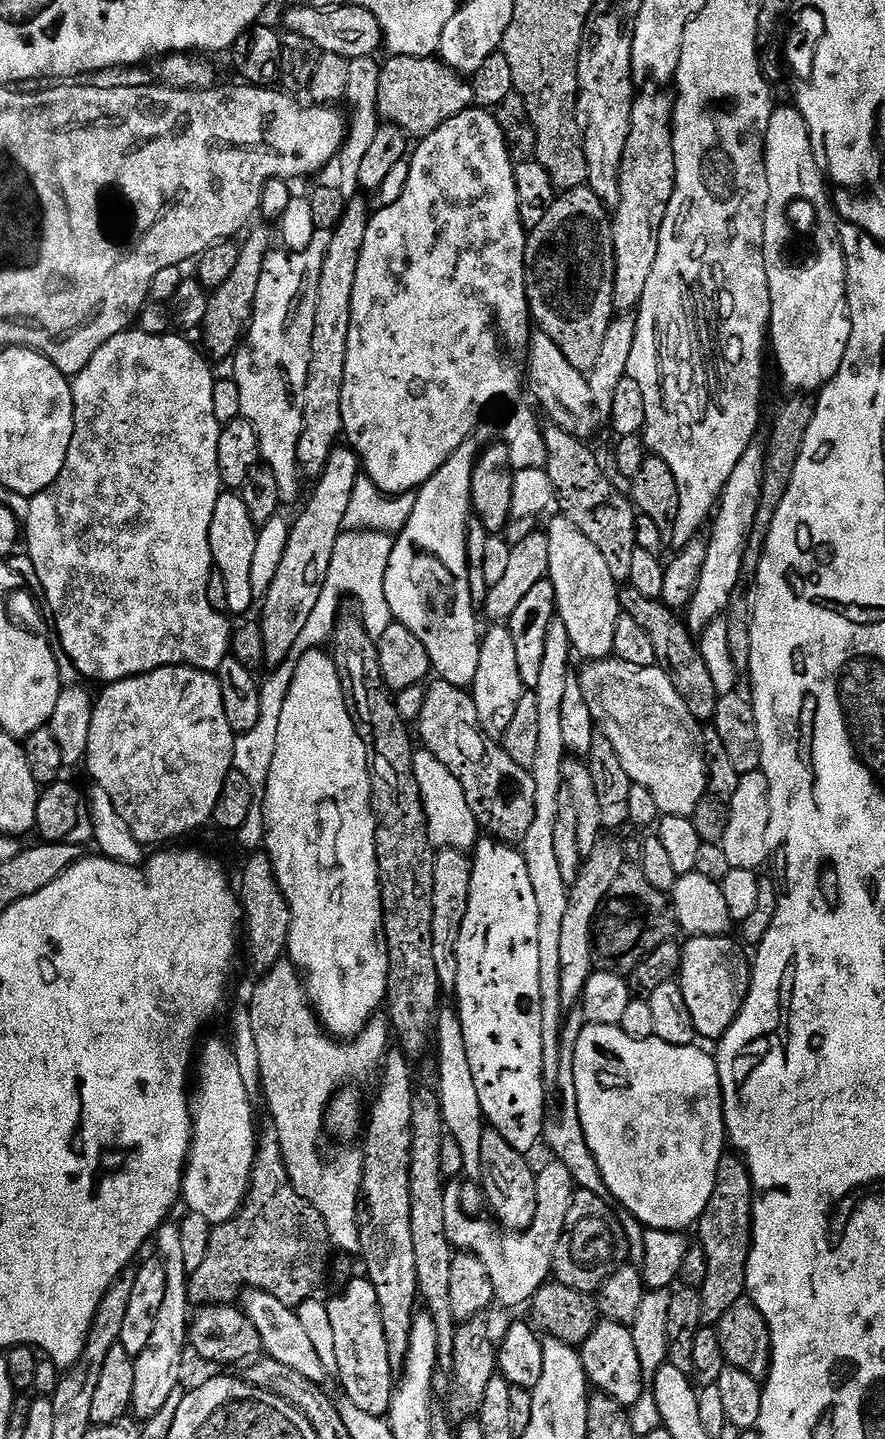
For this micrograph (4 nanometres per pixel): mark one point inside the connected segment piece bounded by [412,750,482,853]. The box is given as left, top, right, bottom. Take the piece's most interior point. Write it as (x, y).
(451, 824)

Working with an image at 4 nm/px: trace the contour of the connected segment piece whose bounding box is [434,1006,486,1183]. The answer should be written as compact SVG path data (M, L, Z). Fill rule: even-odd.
M448 1006L437 1013L436 1051L438 1050L438 1086L436 1093L443 1114L445 1131L456 1138L464 1157L463 1175L469 1183L481 1183L481 1142L486 1121L475 1089L470 1060L466 1055L465 1035L462 1034L459 1013Z

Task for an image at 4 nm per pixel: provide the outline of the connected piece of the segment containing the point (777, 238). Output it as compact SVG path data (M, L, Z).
M777 107L773 111L764 139L766 182L770 186L764 219L764 265L772 303L768 331L770 352L776 355L776 368L785 386L792 388L788 390L796 394L819 393L836 377L842 358L846 358L846 346L852 333L852 317L848 315L848 261L844 259L840 241L838 212L836 216L832 209L826 172L818 159L817 145L815 148L812 143L813 134L799 108Z

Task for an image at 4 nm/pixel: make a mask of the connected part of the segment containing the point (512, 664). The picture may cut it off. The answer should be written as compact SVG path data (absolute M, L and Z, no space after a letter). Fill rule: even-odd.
M492 626L489 632L483 633L478 654L478 674L474 674L470 691L478 710L480 729L491 740L503 741L506 729L514 719L514 710L518 710L518 702L522 702L526 691L522 674L518 674L518 654L514 651L514 638L508 633L507 627Z

